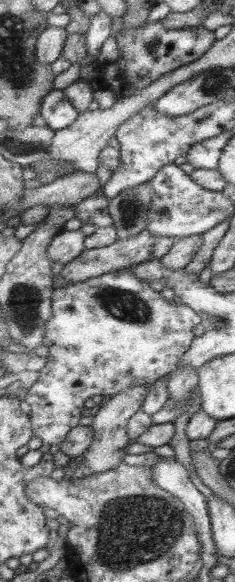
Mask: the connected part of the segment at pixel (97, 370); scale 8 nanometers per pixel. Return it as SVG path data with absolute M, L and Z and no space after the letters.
M122 268L115 271L108 271L83 281L66 282L65 286L58 286L58 288L53 288L51 290L51 315L50 318L44 322L44 340L42 340L42 345L48 348L48 357L45 358L46 363L44 366L40 368L36 382L34 382L26 392L21 394L21 398L28 403L30 407L29 420L31 423L31 432L33 436L41 440L41 444L60 444L64 440L66 434L74 428L74 426L79 425L81 412L85 409L85 400L94 395L109 395L112 397L114 394L118 394L118 392L125 391L126 388L132 388L132 386L151 386L155 381L168 375L168 373L176 367L180 357L186 353L194 337L192 335L192 328L200 322L200 317L191 308L181 303L176 304L172 300L164 299L159 292L154 291L148 284L148 280L140 280L133 275L133 272Z

